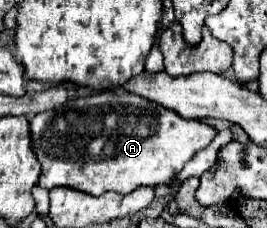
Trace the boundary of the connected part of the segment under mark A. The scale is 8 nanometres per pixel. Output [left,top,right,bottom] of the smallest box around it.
[30,90,216,196]

